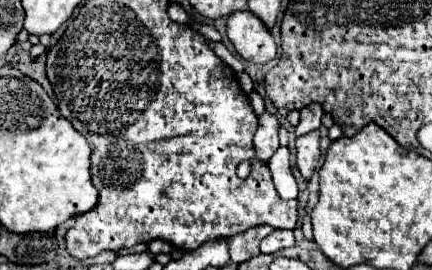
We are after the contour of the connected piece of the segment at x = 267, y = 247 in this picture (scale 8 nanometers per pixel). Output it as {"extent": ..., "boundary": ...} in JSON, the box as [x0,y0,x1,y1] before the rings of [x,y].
{"extent":[261,230,295,254],"boundary":[[[273,230],[267,238],[261,240],[261,252],[263,254],[273,254],[281,248],[289,248],[295,244],[293,232],[291,230]]]}

